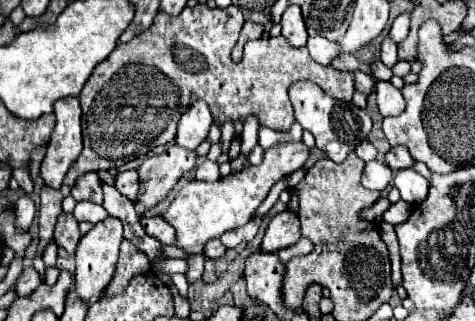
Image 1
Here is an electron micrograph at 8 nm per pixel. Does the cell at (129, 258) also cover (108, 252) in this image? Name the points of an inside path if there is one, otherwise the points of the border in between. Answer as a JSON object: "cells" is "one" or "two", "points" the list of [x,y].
{"cells":"two","points":[[102,297],[106,286],[110,284],[110,280],[112,280],[116,271],[120,244],[123,242],[123,239]]}

